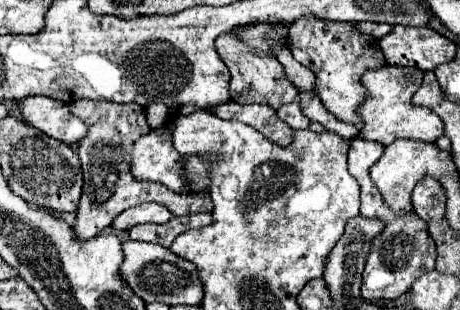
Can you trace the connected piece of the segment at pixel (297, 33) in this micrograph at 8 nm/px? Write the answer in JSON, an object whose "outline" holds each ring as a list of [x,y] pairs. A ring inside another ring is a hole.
{"outline":[[[302,16],[290,28],[290,52],[292,56],[310,68],[316,74],[316,92],[322,104],[342,122],[352,122],[362,128],[362,122],[356,114],[356,108],[366,98],[366,90],[360,84],[360,78],[366,70],[374,70],[386,64],[380,44],[376,38],[358,32],[350,22],[332,22],[320,20],[316,16]]]}

